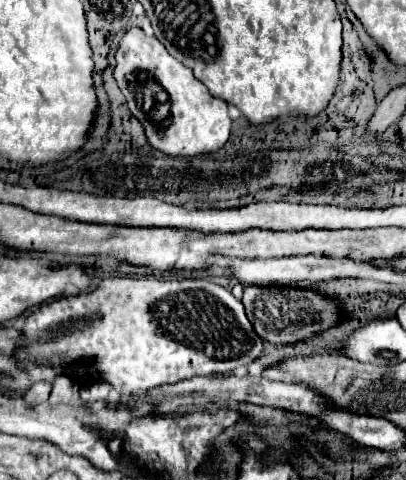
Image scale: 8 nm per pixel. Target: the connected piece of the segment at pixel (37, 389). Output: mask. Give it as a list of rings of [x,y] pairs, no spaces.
[[[38,381],[28,389],[24,401],[26,401],[26,405],[30,405],[30,403],[46,403],[50,391],[52,391],[52,383],[50,381]]]

